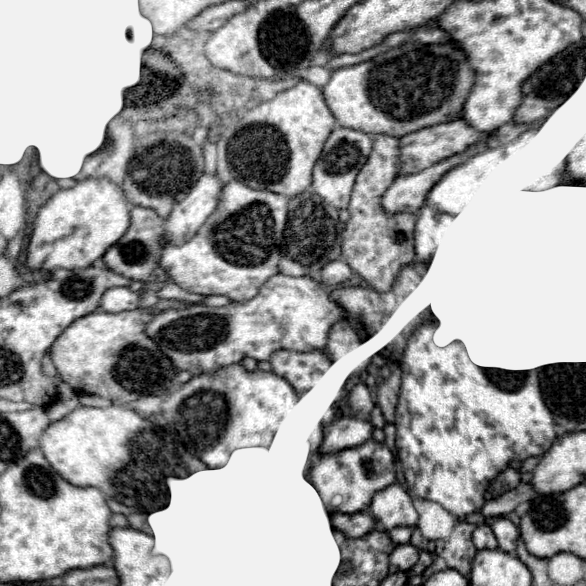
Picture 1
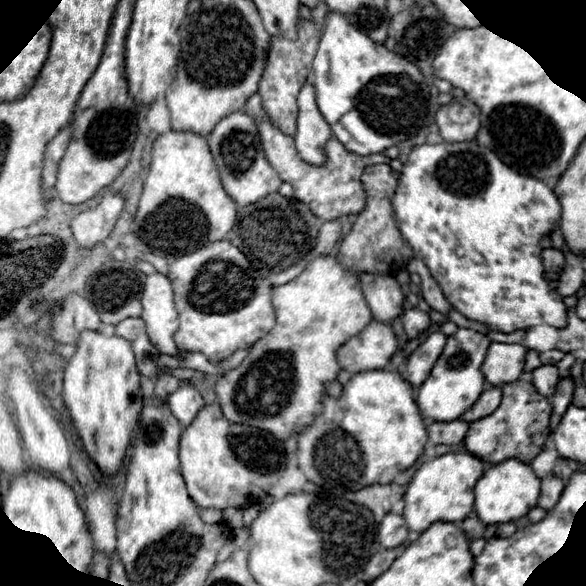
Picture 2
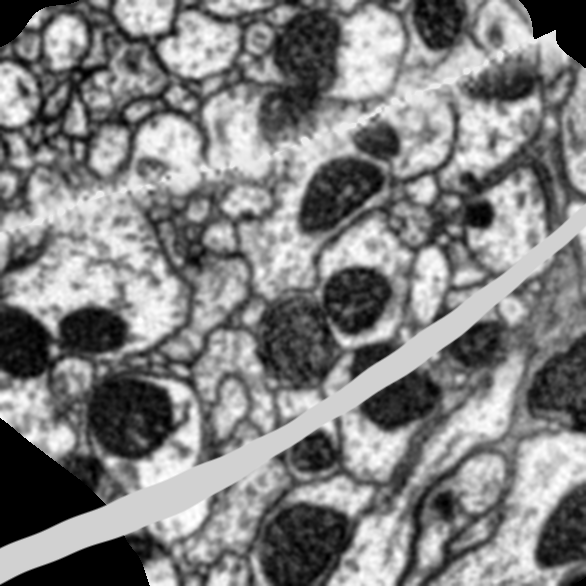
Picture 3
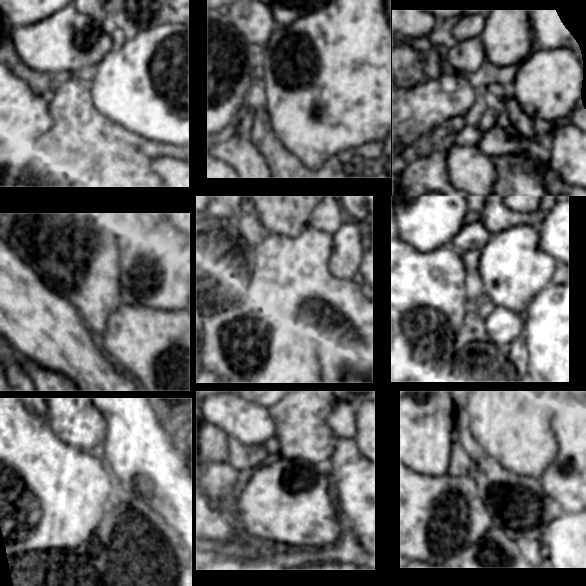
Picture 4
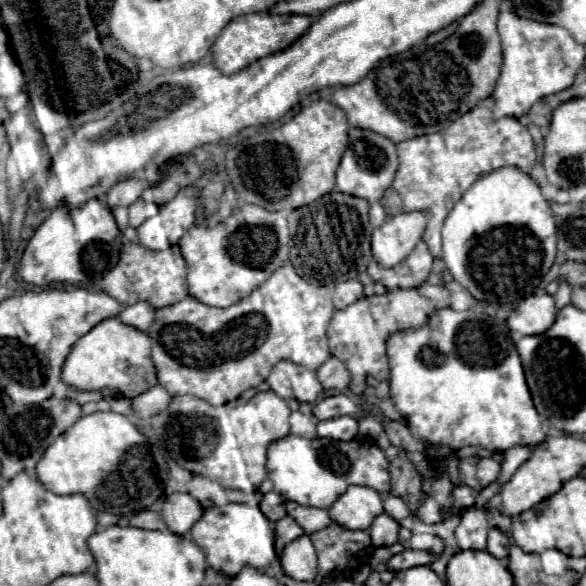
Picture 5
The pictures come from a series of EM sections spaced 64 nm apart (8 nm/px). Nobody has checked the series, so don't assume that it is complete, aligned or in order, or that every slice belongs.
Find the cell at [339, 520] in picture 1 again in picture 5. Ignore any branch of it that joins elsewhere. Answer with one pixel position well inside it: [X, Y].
[312, 519]

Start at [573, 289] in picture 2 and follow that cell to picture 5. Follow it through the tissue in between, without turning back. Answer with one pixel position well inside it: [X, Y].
[464, 497]

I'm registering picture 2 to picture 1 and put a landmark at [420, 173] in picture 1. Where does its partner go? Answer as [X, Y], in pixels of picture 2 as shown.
[298, 106]

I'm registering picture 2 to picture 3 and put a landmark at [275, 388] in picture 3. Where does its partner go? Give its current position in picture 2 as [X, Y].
[282, 180]

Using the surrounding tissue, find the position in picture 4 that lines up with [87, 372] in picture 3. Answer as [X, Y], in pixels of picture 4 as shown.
[253, 34]

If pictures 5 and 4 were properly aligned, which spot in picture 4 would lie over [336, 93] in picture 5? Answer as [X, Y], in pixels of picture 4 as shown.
[97, 329]

